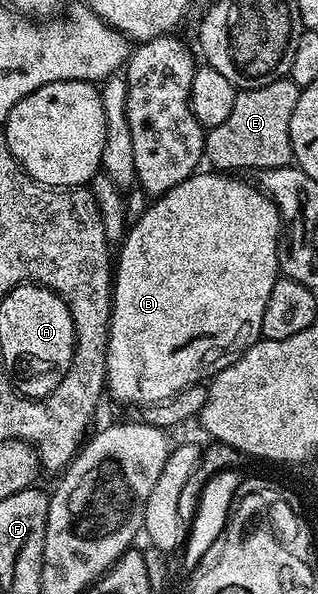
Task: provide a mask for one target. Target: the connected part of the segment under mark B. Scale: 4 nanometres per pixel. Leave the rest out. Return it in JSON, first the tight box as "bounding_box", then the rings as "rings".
{"bounding_box":[105,173,281,404],"rings":[[[210,173],[190,175],[185,181],[173,185],[163,195],[154,200],[155,203],[139,220],[126,228],[125,234],[118,244],[118,253],[113,259],[113,282],[111,284],[111,320],[107,330],[107,382],[105,391],[116,404],[160,403],[187,387],[193,387],[210,380],[221,369],[225,369],[233,361],[237,361],[242,352],[258,343],[263,333],[265,305],[269,305],[269,293],[273,293],[273,285],[281,278],[279,269],[279,208],[274,199],[263,194],[258,186],[250,187],[242,183],[242,178],[232,177],[227,173]]]}

